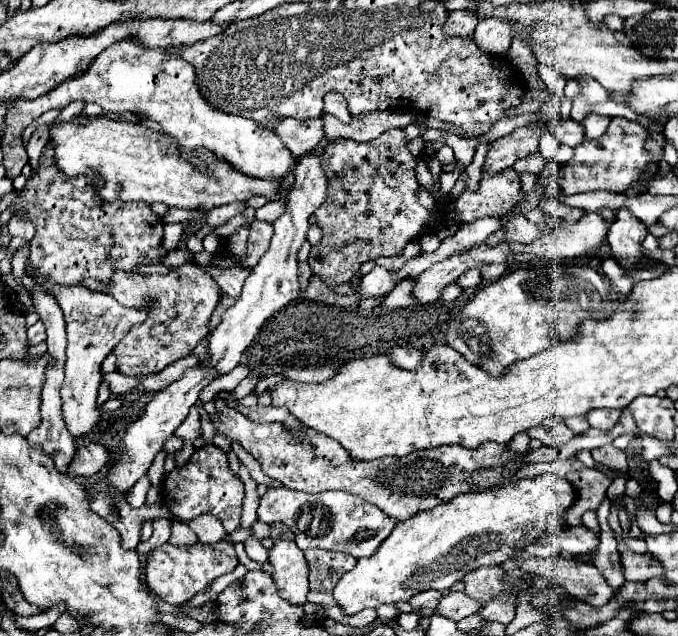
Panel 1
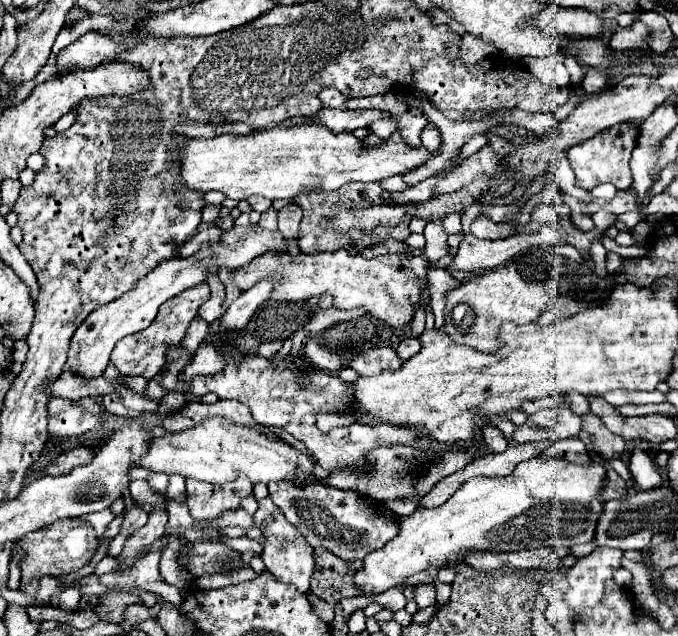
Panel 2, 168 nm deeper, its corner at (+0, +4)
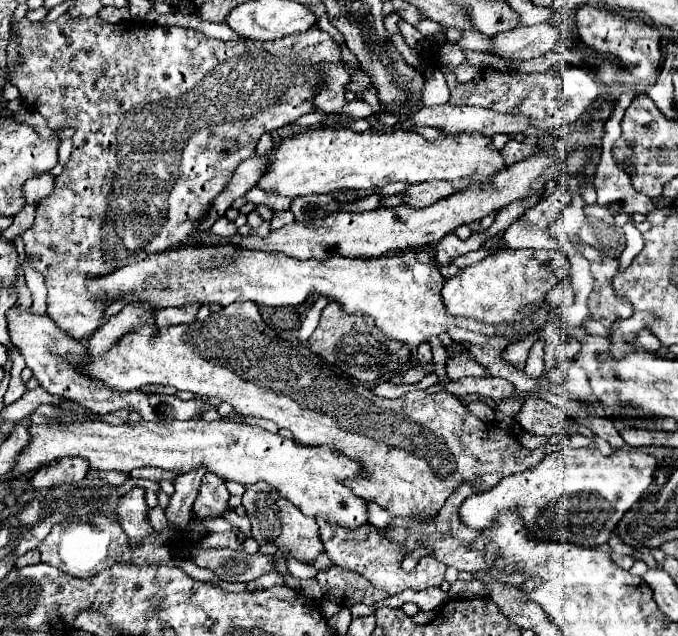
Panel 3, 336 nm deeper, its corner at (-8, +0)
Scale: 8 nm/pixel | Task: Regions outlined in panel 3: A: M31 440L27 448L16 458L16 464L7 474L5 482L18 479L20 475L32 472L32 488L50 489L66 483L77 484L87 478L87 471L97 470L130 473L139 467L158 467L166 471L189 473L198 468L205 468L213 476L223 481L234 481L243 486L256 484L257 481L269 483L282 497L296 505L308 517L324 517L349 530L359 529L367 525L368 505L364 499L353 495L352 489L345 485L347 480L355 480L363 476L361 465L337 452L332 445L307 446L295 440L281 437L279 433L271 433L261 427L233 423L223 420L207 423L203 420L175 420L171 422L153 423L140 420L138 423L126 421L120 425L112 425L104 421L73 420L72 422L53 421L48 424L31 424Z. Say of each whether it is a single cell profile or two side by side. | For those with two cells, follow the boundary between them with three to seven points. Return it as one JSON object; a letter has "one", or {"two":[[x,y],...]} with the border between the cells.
{"A":{"two":[[89,469],[87,462],[80,456],[65,456],[32,472]]}}

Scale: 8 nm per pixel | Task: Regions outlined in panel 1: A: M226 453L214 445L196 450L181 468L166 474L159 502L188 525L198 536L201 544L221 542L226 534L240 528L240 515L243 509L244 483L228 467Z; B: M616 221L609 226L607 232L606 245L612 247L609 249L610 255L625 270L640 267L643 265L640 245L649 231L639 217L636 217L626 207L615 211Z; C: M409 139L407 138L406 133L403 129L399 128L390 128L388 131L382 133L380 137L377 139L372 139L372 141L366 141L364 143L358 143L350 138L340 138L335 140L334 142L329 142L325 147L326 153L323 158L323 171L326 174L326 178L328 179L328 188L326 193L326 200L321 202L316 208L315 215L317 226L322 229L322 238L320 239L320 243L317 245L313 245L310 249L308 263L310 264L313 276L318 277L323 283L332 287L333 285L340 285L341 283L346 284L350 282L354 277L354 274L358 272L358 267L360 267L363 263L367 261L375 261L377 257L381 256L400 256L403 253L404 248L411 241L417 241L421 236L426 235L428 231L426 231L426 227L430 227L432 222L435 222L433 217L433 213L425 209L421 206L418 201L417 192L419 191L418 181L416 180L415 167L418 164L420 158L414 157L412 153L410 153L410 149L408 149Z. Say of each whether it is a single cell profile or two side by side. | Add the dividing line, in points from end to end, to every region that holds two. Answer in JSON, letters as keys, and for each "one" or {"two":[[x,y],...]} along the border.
{"A":{"two":[[184,523],[202,513],[211,513],[220,521],[220,524],[227,533]]},"B":"one","C":"one"}

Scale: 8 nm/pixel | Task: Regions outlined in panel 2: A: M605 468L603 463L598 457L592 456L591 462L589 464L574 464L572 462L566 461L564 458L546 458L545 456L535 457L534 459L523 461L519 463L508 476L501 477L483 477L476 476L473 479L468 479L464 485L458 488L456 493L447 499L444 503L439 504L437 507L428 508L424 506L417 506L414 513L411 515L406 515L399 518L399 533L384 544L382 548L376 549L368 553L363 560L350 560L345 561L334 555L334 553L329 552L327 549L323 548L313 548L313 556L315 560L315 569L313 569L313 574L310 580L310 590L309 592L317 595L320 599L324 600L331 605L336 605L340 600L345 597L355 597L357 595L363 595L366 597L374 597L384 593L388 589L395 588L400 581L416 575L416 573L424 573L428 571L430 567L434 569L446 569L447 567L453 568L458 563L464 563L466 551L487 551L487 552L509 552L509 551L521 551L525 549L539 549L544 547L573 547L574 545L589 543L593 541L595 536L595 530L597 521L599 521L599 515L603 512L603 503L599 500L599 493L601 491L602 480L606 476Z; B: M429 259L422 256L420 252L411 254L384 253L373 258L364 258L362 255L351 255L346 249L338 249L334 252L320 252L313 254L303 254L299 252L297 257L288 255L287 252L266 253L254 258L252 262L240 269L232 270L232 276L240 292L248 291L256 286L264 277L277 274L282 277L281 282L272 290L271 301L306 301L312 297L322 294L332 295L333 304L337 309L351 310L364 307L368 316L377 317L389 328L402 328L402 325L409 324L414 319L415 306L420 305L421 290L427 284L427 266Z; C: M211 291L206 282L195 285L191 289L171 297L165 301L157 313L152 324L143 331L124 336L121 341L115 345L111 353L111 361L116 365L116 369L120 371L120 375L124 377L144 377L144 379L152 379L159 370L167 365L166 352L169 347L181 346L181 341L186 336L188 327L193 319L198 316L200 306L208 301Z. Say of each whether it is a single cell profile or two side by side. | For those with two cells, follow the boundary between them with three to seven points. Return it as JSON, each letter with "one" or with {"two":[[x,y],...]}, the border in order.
{"A":{"two":[[363,560],[361,567],[352,578],[352,584],[360,594]]},"B":"one","C":"one"}

